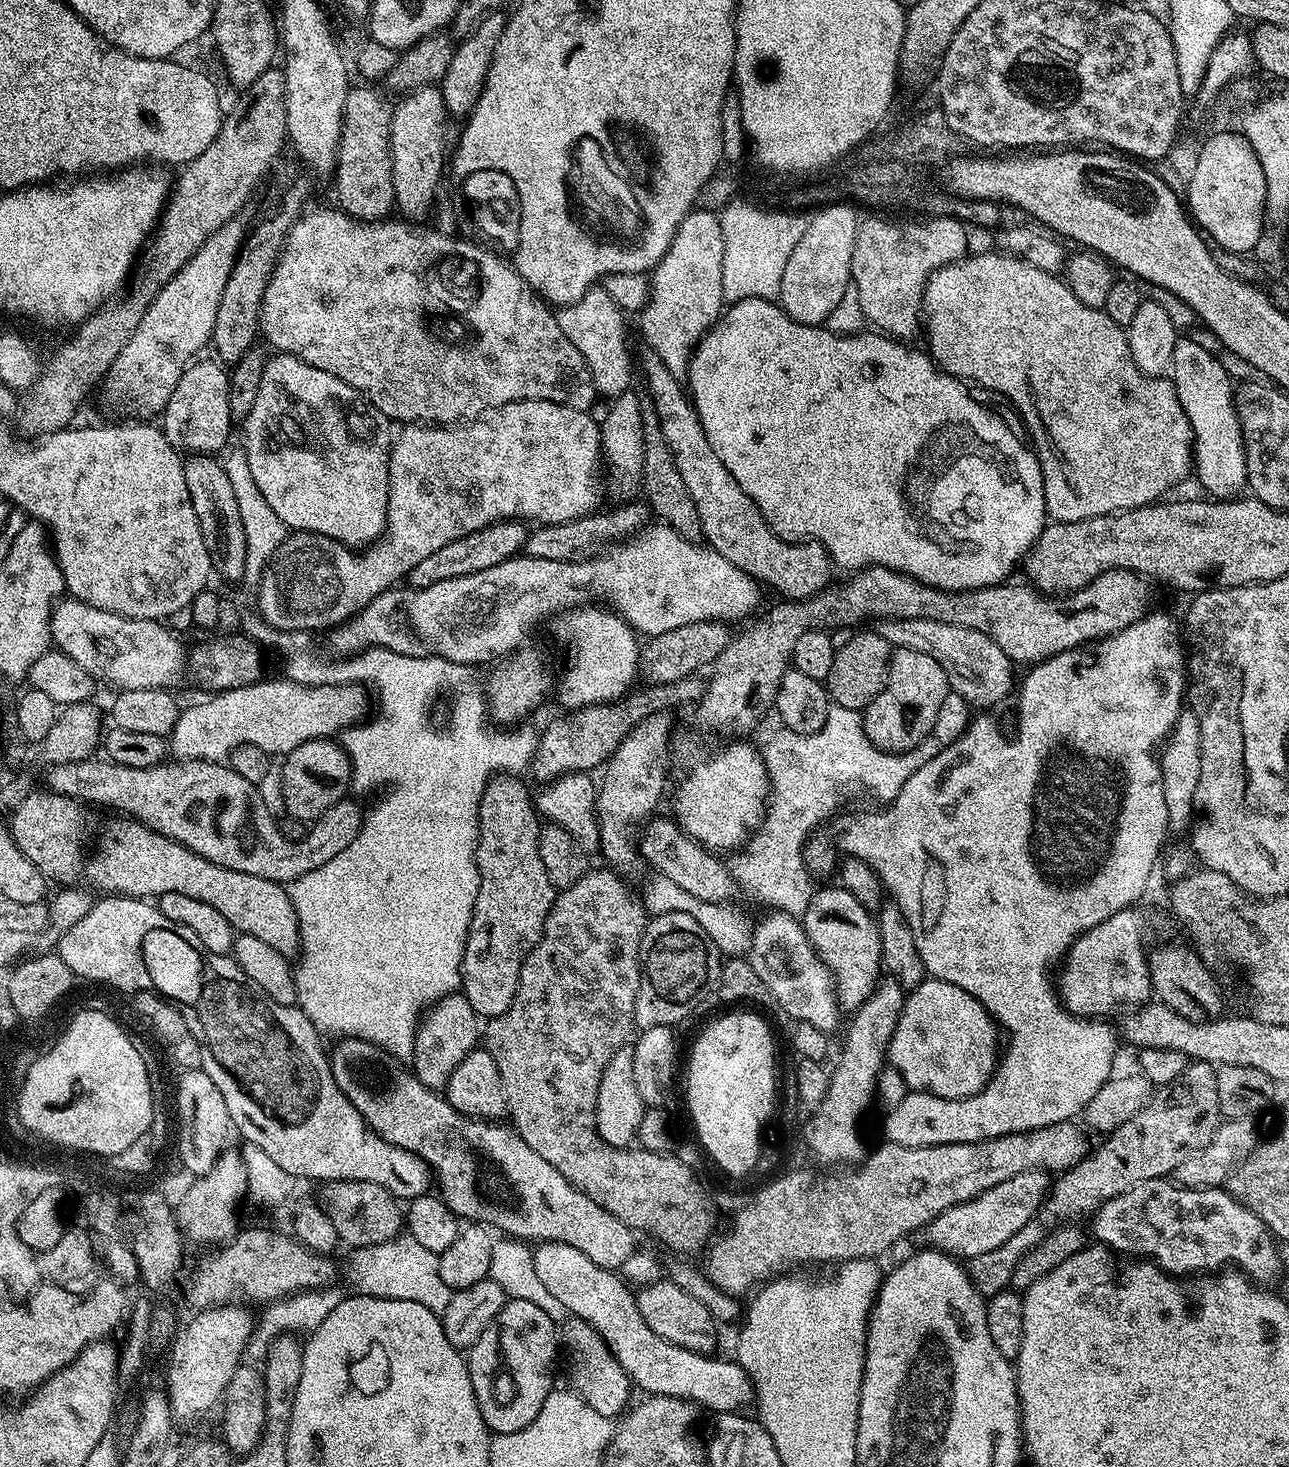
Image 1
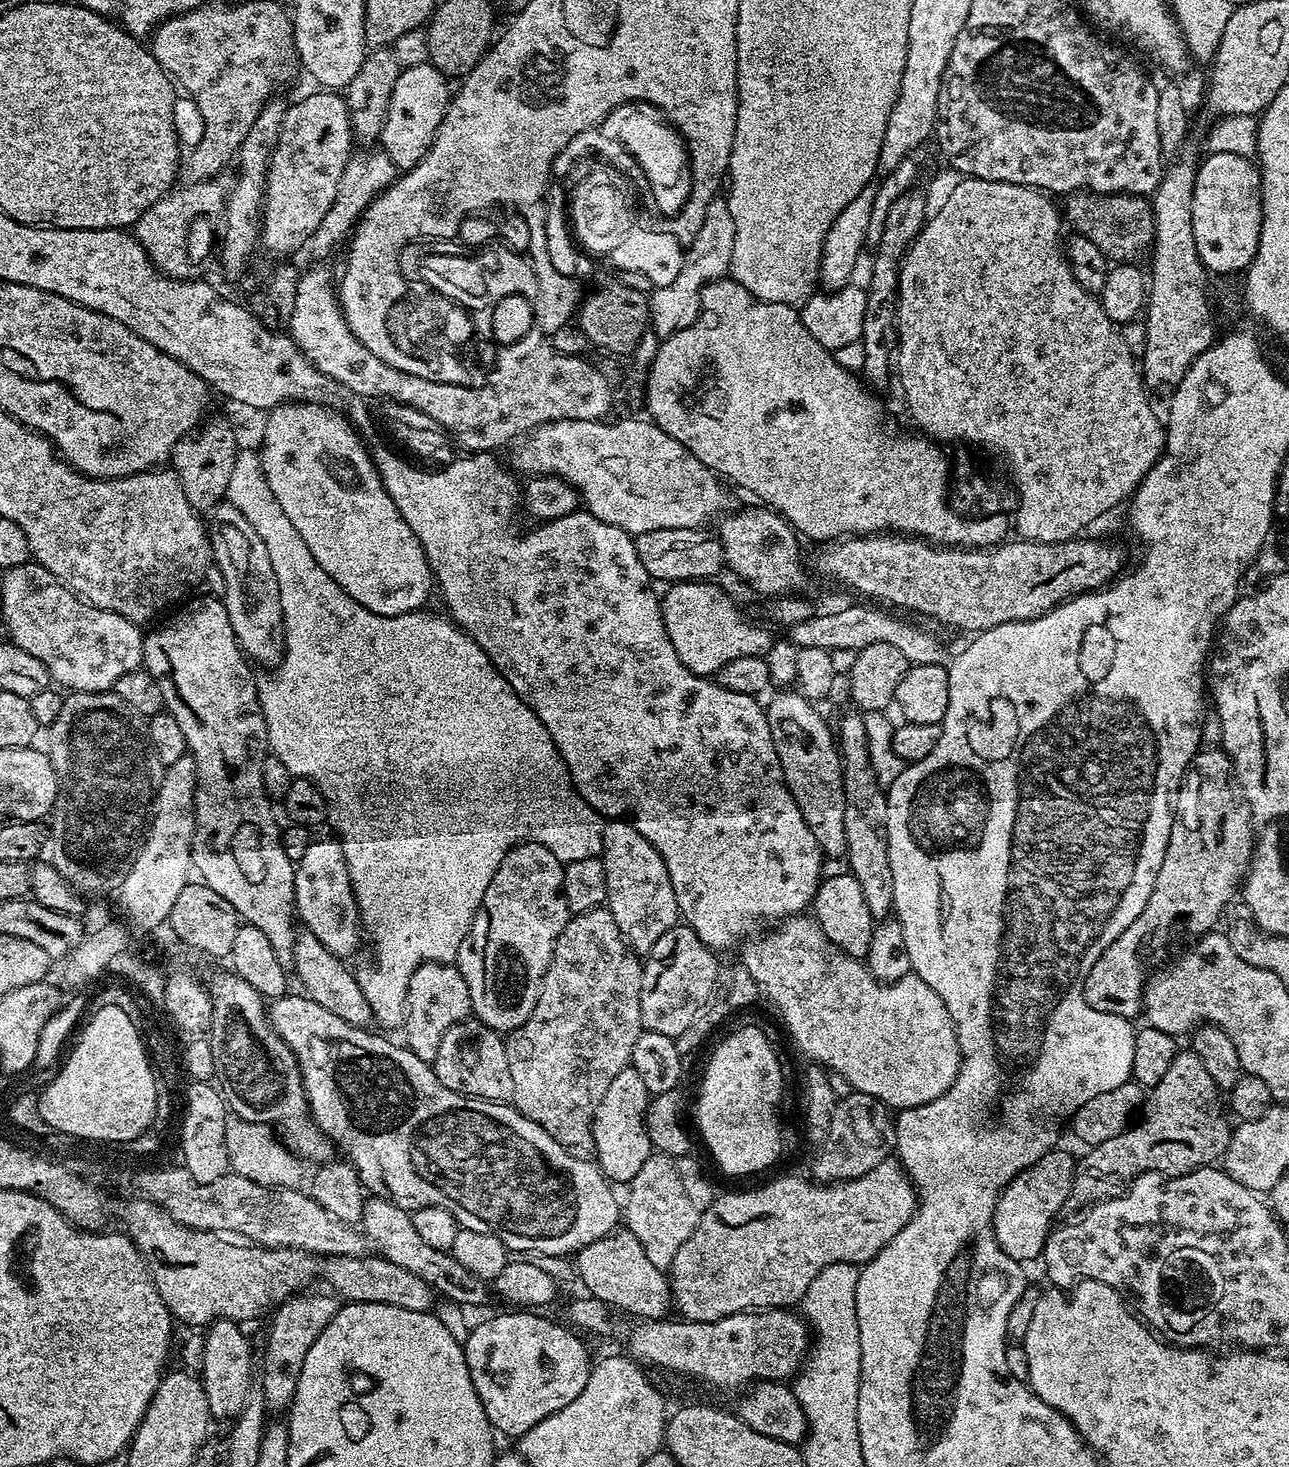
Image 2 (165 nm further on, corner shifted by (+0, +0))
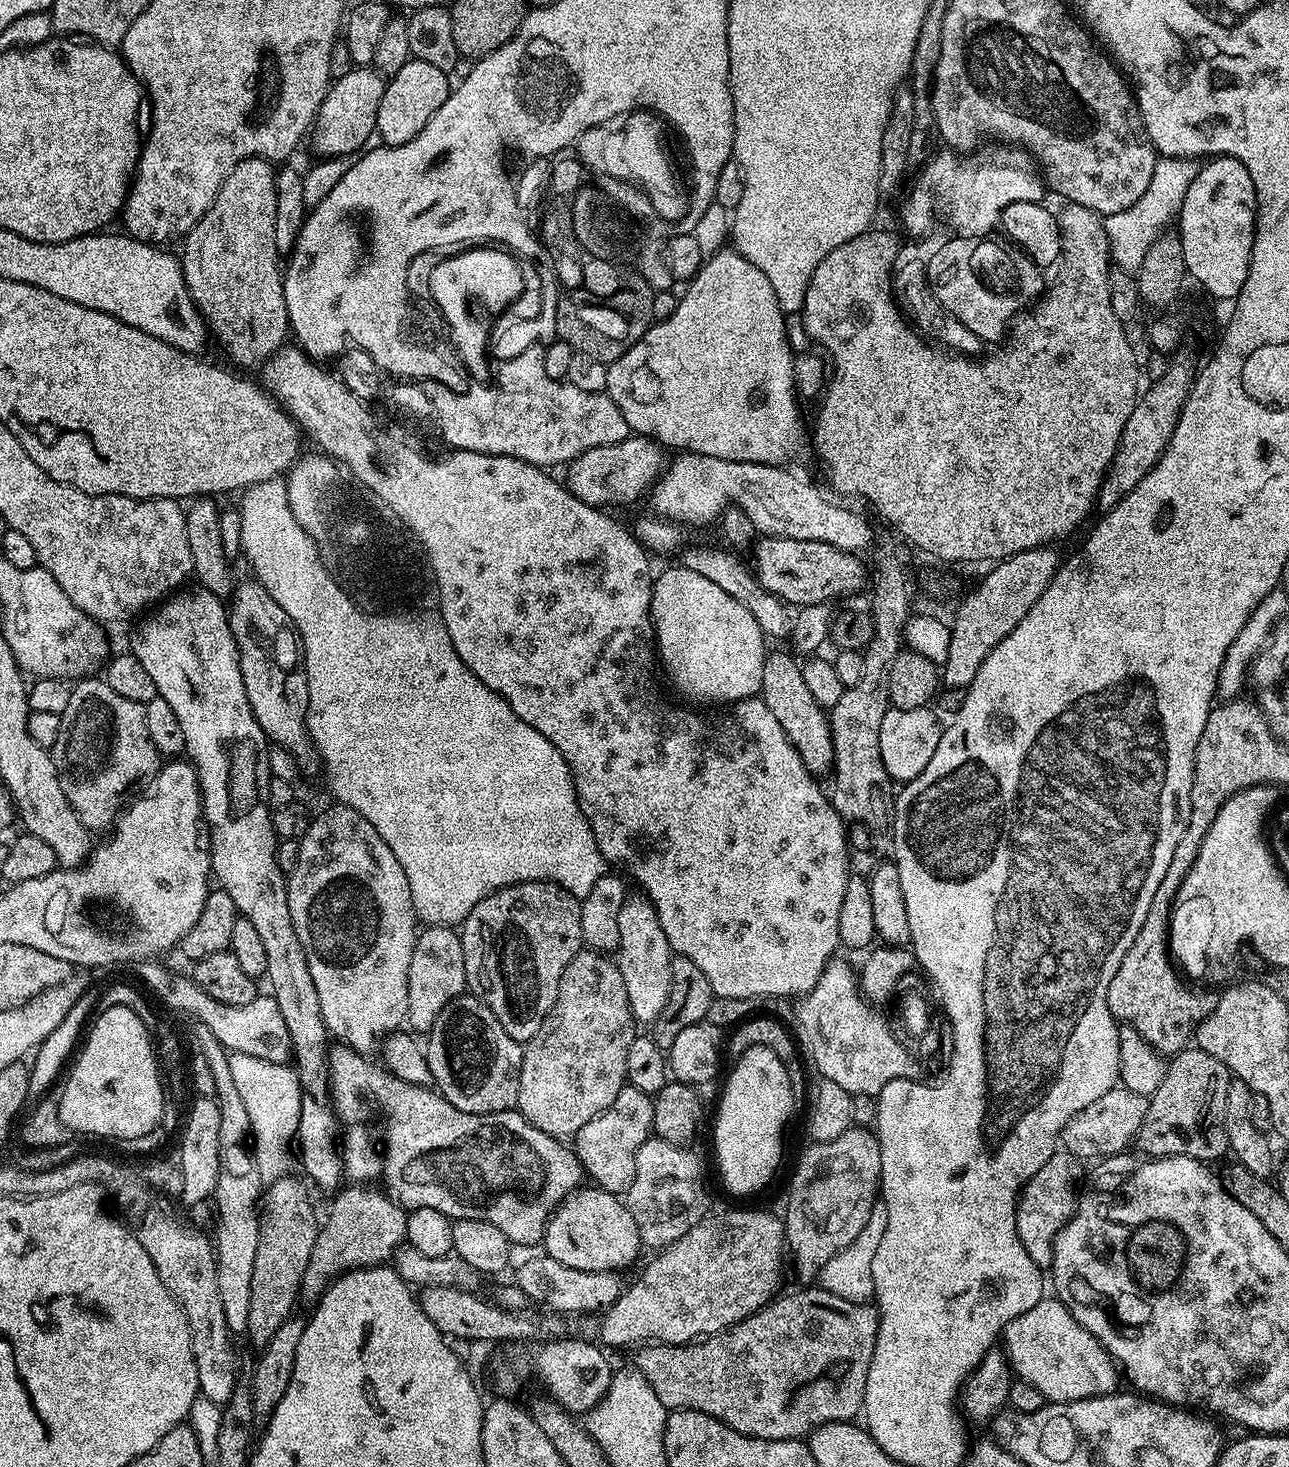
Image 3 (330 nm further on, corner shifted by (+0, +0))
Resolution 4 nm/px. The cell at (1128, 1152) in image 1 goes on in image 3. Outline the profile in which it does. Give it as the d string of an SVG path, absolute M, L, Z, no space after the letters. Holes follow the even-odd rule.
M1195 1046L1184 1048L1167 1061L1162 1078L1162 1086L1151 1096L1146 1110L1146 1118L1142 1122L1140 1132L1136 1135L1135 1147L1144 1151L1148 1158L1158 1156L1189 1156L1195 1160L1213 1162L1223 1152L1229 1151L1228 1136L1224 1132L1224 1111L1226 1110L1226 1090L1230 1073L1227 1066L1218 1062L1214 1054L1206 1054L1206 1050Z

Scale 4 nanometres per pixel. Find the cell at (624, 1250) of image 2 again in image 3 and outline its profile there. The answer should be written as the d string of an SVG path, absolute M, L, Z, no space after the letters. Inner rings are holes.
M581 1186L557 1204L556 1211L548 1219L542 1248L547 1256L562 1262L562 1266L615 1273L630 1265L642 1252L638 1226L634 1226L627 1203L617 1193L595 1186Z

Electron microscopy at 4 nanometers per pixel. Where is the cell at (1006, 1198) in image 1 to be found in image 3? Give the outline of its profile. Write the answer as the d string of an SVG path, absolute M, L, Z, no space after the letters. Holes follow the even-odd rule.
M1057 1150L1050 1162L1030 1178L1020 1191L1020 1199L1016 1201L1016 1229L1018 1238L1022 1238L1022 1246L1026 1246L1026 1254L1030 1254L1041 1270L1051 1269L1052 1255L1056 1235L1066 1226L1066 1222L1076 1212L1078 1193L1086 1176L1086 1168L1080 1157Z

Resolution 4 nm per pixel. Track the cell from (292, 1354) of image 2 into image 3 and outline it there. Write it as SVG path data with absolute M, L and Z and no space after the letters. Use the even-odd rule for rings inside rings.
M344 1186L333 1196L336 1197L328 1208L328 1221L324 1220L319 1229L301 1280L301 1301L319 1300L333 1279L345 1272L352 1272L355 1268L374 1268L391 1261L397 1248L406 1240L408 1212L387 1191L379 1192L376 1186Z

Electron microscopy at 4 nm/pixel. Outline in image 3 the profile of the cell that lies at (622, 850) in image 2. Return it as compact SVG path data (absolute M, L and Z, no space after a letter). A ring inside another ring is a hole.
M635 895L625 899L618 914L618 967L622 982L626 982L626 998L637 1025L651 1026L658 1014L662 1014L662 1006L666 1006L666 998L670 994L674 953L648 897Z

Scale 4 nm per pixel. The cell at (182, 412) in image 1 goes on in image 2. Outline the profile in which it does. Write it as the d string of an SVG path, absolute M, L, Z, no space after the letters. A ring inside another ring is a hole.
M210 420L179 440L170 457L171 467L180 479L182 494L186 494L186 502L201 514L211 513L217 504L225 503L238 451L235 430L224 420Z

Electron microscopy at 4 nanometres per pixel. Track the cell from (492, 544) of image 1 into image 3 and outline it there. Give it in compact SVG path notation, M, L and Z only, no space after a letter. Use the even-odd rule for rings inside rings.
M629 434L622 442L594 446L583 452L581 456L572 459L566 468L566 471L568 471L566 487L574 494L574 498L601 510L611 509L611 504L632 504L635 500L642 499L643 496L645 499L645 496L651 493L652 487L656 484L656 479L664 473L666 467L666 456L664 460L664 455L666 455L665 449L656 441L651 440L649 436Z

